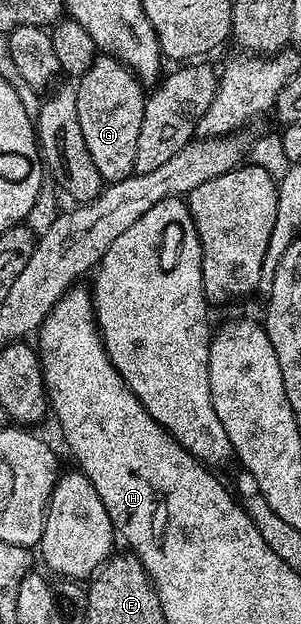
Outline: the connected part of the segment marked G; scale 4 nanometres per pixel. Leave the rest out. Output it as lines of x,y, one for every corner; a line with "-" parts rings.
97,56
93,60
93,63
90,64
89,70
75,83
75,88
76,99
78,100
78,124
82,127
82,137
86,140
86,148
90,152
90,157
94,159
94,168
98,168
98,172
103,176
105,183
126,180
134,173
134,155
138,149
138,131
142,129
142,112
144,111
144,103
146,101
145,87
142,85
140,79
137,78
127,66
122,65
118,59
107,56

